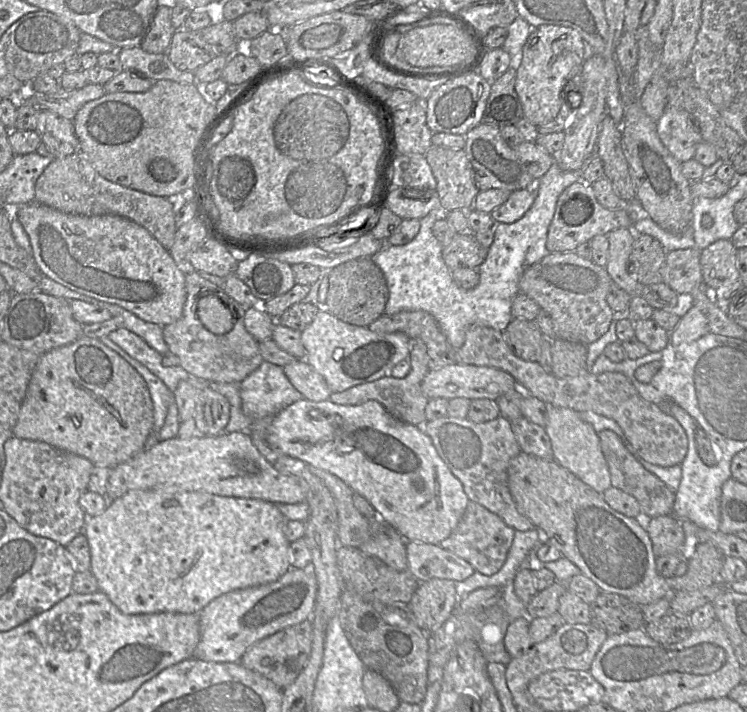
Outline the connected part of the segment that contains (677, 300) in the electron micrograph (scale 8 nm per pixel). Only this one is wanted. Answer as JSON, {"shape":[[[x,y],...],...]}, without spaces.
{"shape":[[[665,283],[639,284],[638,295],[654,309],[662,309],[679,317],[684,316],[694,306],[691,295],[678,294]]]}

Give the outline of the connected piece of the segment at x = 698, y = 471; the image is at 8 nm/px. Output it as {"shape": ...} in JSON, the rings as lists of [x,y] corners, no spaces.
{"shape":[[[674,402],[670,403],[670,414],[683,427],[689,441],[687,455],[681,463],[682,478],[678,490],[675,492],[672,515],[678,519],[689,520],[697,526],[711,531],[719,530],[722,486],[725,481],[731,478],[730,464],[725,460],[723,464],[717,463],[713,466],[704,464],[696,448],[696,433],[700,425]]]}

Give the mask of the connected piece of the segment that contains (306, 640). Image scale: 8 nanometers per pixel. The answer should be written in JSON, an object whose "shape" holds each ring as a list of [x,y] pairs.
{"shape":[[[309,619],[282,629],[250,647],[239,660],[246,669],[271,680],[279,689],[289,686],[307,664],[312,645],[312,624]]]}

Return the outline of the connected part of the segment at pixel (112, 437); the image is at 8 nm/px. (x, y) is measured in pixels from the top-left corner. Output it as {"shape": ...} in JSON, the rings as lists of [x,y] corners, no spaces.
{"shape":[[[82,336],[70,344],[40,355],[12,433],[20,439],[45,442],[60,450],[82,456],[94,466],[112,468],[146,450],[153,425],[154,405],[143,377],[102,341]]]}

